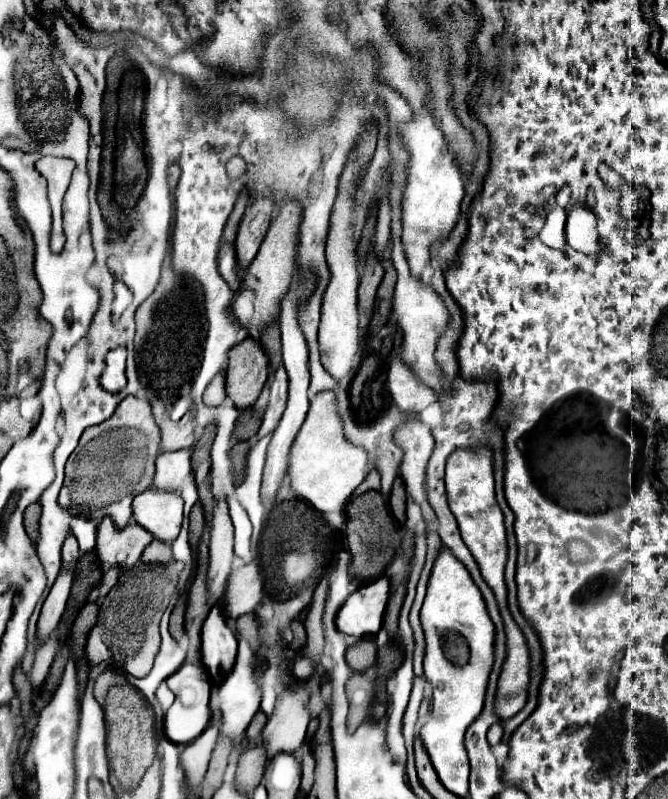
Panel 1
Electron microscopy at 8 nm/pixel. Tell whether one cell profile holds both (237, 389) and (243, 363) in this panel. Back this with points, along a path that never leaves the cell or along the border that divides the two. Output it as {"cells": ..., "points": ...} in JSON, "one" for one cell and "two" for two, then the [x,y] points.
{"cells":"one","points":[[236,376]]}

